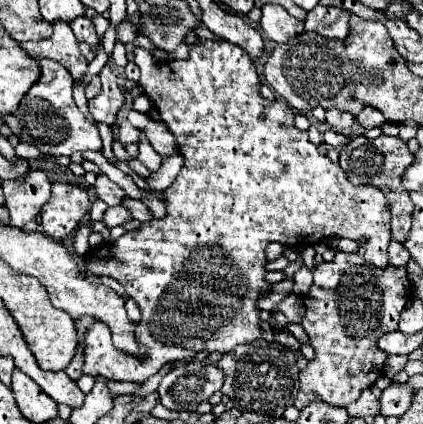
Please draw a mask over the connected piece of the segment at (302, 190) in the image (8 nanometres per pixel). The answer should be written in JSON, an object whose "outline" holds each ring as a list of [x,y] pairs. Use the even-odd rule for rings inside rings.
{"outline":[[[198,40],[196,44],[190,46],[190,58],[186,60],[170,60],[170,62],[154,62],[152,54],[144,48],[136,48],[134,50],[134,64],[140,68],[140,86],[144,86],[148,98],[152,100],[152,104],[158,108],[160,118],[164,120],[164,124],[170,128],[172,134],[176,134],[176,140],[182,140],[180,144],[180,154],[184,158],[184,166],[178,172],[174,184],[170,188],[166,188],[166,218],[162,220],[150,220],[146,224],[142,224],[140,230],[134,232],[126,232],[122,238],[118,238],[114,244],[110,246],[102,246],[90,252],[90,258],[86,260],[86,274],[92,272],[96,276],[110,276],[114,280],[118,280],[124,286],[127,295],[136,300],[136,304],[140,306],[142,312],[142,320],[136,324],[136,338],[140,346],[148,348],[150,358],[146,358],[146,362],[138,362],[138,358],[126,358],[124,354],[118,354],[118,350],[114,350],[112,338],[110,338],[110,330],[106,330],[106,326],[102,326],[102,322],[94,322],[92,326],[88,326],[86,336],[84,336],[84,366],[82,366],[82,374],[88,376],[100,376],[106,380],[116,380],[116,382],[144,382],[146,378],[150,378],[152,374],[156,374],[164,364],[170,364],[174,360],[184,360],[184,358],[194,358],[196,352],[204,350],[204,344],[208,344],[212,340],[214,350],[222,350],[222,354],[230,352],[234,346],[238,344],[248,344],[254,342],[262,336],[262,330],[258,326],[258,308],[256,308],[256,300],[260,296],[260,292],[268,286],[268,282],[264,280],[266,276],[266,256],[264,250],[270,242],[280,242],[286,247],[298,248],[308,246],[309,244],[318,244],[338,236],[338,238],[350,238],[350,240],[358,240],[365,244],[363,259],[376,268],[386,268],[388,266],[388,244],[390,244],[390,206],[386,196],[382,194],[382,190],[378,188],[370,188],[370,186],[354,186],[350,184],[350,180],[346,178],[346,174],[342,174],[342,168],[334,162],[330,162],[326,156],[320,156],[320,152],[316,150],[316,146],[308,140],[308,134],[298,130],[294,126],[294,114],[290,110],[290,106],[286,106],[286,102],[282,100],[266,100],[260,94],[260,80],[256,74],[256,66],[250,60],[250,56],[224,40]],[[220,236],[228,236],[228,250],[224,250],[220,244]]]}

